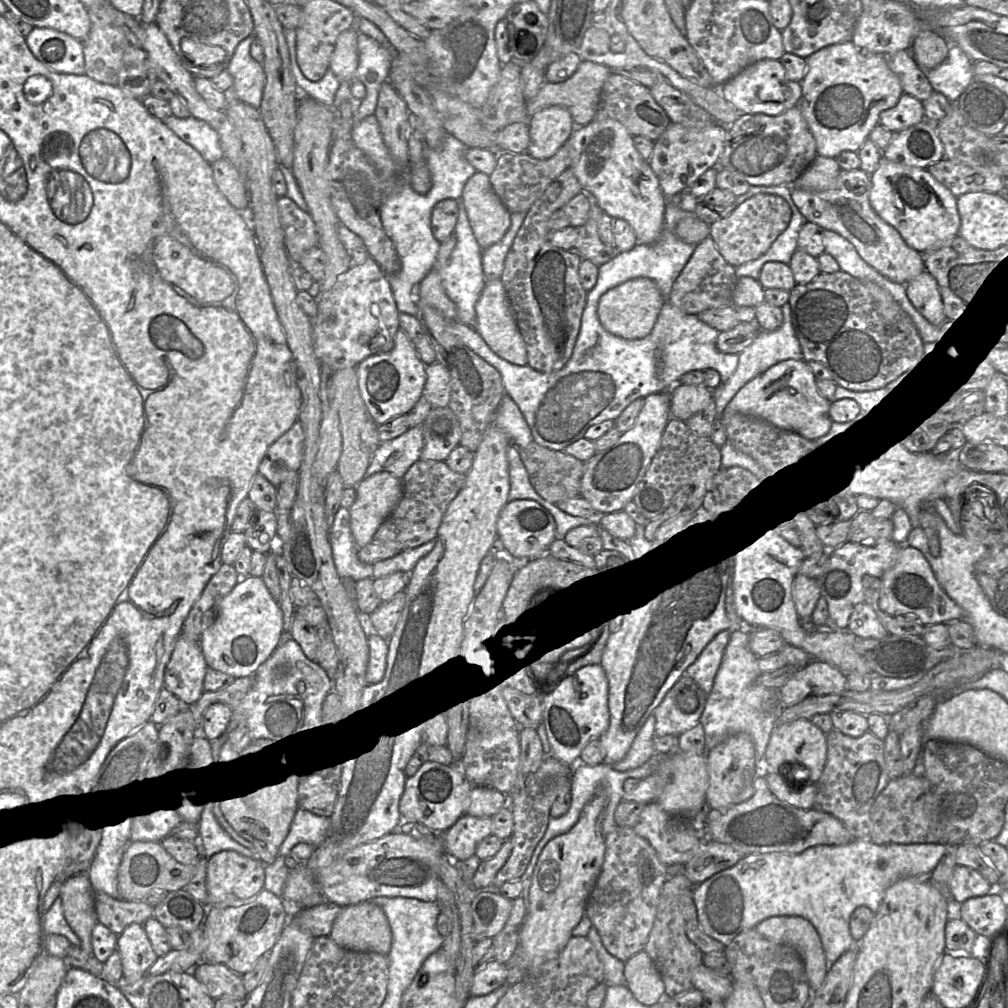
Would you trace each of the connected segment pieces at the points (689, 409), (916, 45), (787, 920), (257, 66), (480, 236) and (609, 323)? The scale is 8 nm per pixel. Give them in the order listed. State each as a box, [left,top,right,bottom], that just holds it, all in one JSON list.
[[670,384,713,422],[912,29,948,75],[755,916,827,991],[227,35,266,110],[460,171,511,249],[597,278,664,340]]

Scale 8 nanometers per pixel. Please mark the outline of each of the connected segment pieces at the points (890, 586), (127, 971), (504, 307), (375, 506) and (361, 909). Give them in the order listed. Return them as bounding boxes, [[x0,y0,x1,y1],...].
[[879,544,965,626],[117,924,158,983],[474,278,527,365],[349,471,402,549],[329,901,392,955]]

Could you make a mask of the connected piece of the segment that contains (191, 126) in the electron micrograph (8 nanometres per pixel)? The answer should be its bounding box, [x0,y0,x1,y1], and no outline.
[163,115,223,164]

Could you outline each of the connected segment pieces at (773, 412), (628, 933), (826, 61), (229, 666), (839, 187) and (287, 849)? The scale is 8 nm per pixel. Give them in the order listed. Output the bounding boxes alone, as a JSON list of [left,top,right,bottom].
[[717,360,831,444],[585,827,668,962],[798,41,903,158],[199,577,283,679],[791,169,925,284],[278,808,329,855]]

